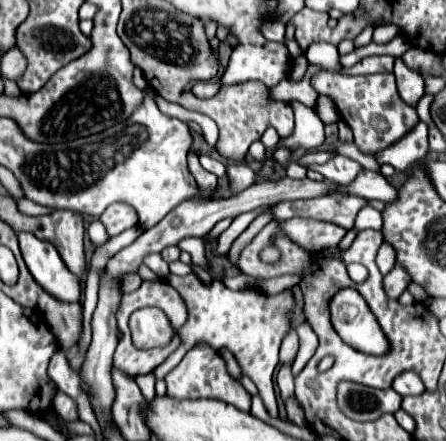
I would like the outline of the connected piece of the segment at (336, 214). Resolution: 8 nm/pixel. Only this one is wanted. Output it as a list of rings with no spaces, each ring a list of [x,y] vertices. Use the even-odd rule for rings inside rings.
[[[321,195],[313,199],[299,201],[281,201],[275,207],[275,219],[291,219],[291,217],[307,217],[317,221],[329,221],[343,229],[351,229],[357,217],[357,211],[365,207],[367,201],[351,195]]]

